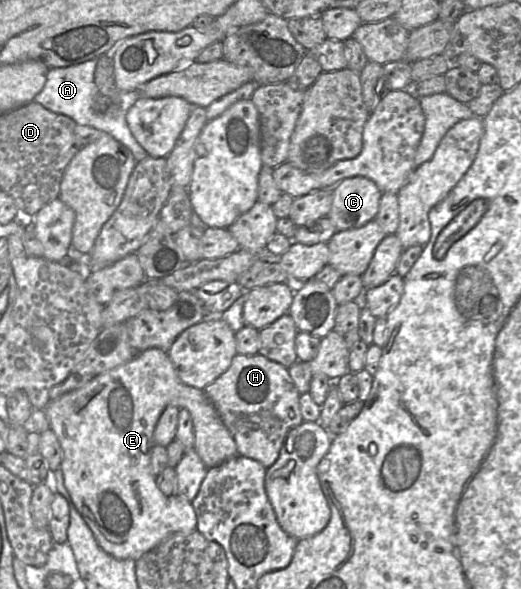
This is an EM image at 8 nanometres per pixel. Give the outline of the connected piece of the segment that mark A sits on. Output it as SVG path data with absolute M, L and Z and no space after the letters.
M98 58L76 65L50 68L43 89L33 101L51 112L65 115L77 125L90 126L105 132L126 146L133 154L136 162L148 156L147 152L135 140L126 122L126 113L135 100L140 97L138 91L118 92L117 103L112 102L106 111L96 110L96 85L94 73Z

